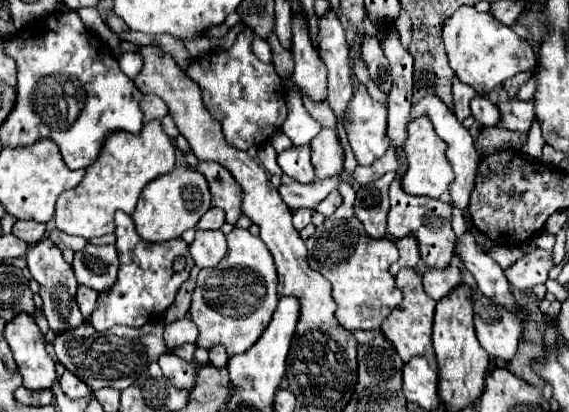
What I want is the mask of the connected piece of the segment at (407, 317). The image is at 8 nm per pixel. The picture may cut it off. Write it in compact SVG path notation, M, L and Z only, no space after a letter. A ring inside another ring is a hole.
M401 269L397 273L397 287L403 291L403 301L401 305L397 305L391 315L383 321L381 329L385 333L385 337L395 345L397 353L401 355L403 361L409 361L415 355L421 355L429 361L431 369L437 371L437 361L435 361L435 351L433 351L433 343L431 343L431 327L433 327L433 311L435 311L435 301L423 291L421 285L421 275L417 269Z

